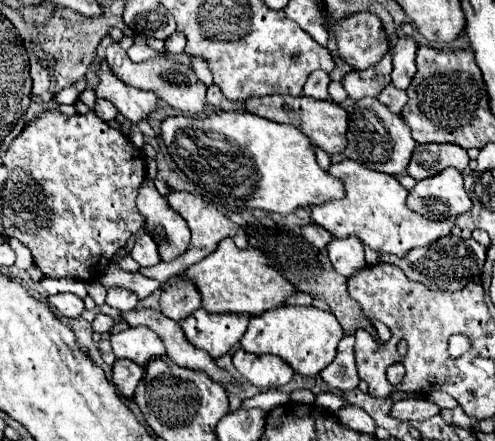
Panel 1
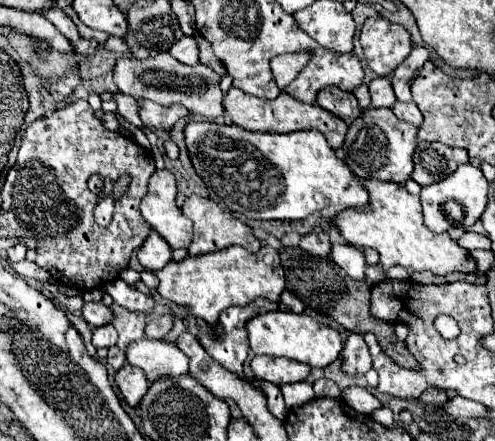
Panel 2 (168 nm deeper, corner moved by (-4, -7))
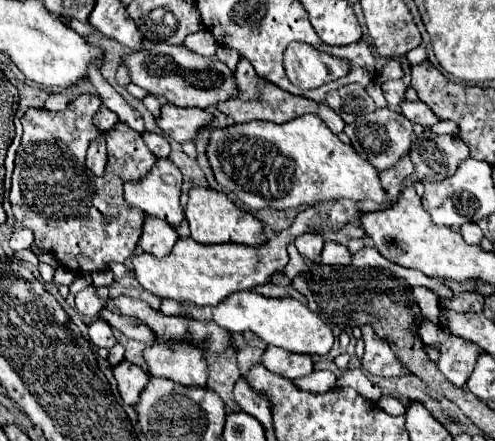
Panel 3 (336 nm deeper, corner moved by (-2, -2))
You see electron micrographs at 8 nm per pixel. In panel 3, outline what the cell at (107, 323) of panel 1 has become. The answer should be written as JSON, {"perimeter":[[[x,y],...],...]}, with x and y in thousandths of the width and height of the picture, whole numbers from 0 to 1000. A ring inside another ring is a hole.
{"perimeter":[[[194,721],[182,739],[178,739],[178,766],[194,789],[226,789],[234,780],[234,766],[226,762],[226,744],[206,730],[206,721]]]}

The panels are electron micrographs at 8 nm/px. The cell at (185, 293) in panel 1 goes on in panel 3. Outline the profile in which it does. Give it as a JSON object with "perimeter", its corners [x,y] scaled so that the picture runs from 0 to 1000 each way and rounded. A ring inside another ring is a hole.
{"perimeter":[[[206,703],[198,717],[206,717],[206,726],[214,726],[230,748],[246,753],[255,766],[267,766],[267,771],[283,771],[291,780],[311,780],[311,753],[291,739],[291,730],[279,730],[275,721],[255,721],[246,712],[230,712],[226,703]]]}

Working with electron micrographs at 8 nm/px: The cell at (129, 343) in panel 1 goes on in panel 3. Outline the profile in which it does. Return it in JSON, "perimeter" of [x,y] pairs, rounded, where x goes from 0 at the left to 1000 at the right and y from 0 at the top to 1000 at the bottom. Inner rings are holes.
{"perimeter":[[[315,776],[291,794],[291,816],[303,848],[315,857],[343,857],[368,875],[416,880],[420,825],[400,789],[376,780],[331,785]]]}

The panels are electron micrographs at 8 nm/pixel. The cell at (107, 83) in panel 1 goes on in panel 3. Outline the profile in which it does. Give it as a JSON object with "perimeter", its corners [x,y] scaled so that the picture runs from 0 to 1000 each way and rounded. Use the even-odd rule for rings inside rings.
{"perimeter":[[[335,236],[327,263],[315,268],[327,299],[364,327],[392,317],[400,295],[420,286],[428,272],[432,263],[408,245],[368,245],[352,236]]]}

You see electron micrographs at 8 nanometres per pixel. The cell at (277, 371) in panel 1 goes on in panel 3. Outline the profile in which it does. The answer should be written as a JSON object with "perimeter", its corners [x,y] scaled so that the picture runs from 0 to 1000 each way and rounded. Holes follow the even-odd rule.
{"perimeter":[[[541,785],[541,794],[529,807],[529,825],[574,857],[610,857],[630,848],[634,821],[622,803],[586,803],[582,794],[570,794],[562,785]]]}

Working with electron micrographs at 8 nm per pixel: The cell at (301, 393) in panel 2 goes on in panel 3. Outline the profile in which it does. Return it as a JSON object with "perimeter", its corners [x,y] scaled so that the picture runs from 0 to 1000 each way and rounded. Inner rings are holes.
{"perimeter":[[[634,839],[626,853],[598,862],[598,871],[610,884],[651,893],[651,889],[663,889],[679,875],[679,853],[675,853],[675,844],[663,844],[663,839],[646,839],[646,844]]]}

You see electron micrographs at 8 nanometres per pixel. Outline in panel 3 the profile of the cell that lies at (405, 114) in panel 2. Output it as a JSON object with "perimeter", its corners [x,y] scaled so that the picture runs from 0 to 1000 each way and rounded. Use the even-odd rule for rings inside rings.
{"perimeter":[[[812,231],[808,236],[812,259],[828,272],[828,277],[844,277],[853,286],[877,286],[885,277],[885,263],[873,259],[869,240],[861,240],[857,231]]]}

